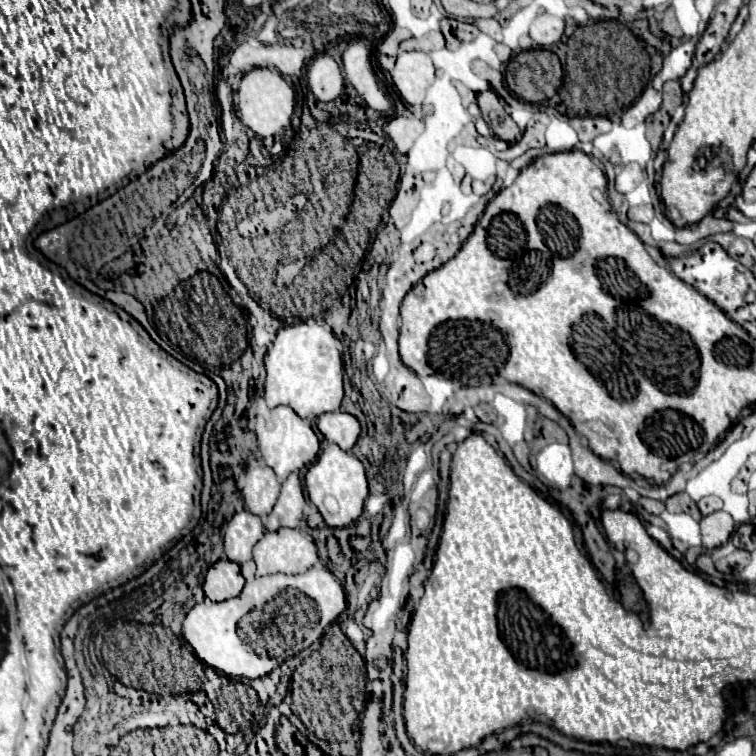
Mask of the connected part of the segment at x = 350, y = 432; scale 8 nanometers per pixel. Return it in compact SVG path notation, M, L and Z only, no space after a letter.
M328 412L318 418L318 430L324 434L328 442L338 444L342 450L350 452L360 436L360 424L352 414L344 412Z

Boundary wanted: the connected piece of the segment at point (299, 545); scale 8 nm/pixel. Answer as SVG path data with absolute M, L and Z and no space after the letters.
M282 528L278 532L266 532L264 538L254 548L254 562L258 566L256 576L268 576L268 574L304 574L310 566L318 562L318 552L312 542L312 538L302 530L290 530Z

